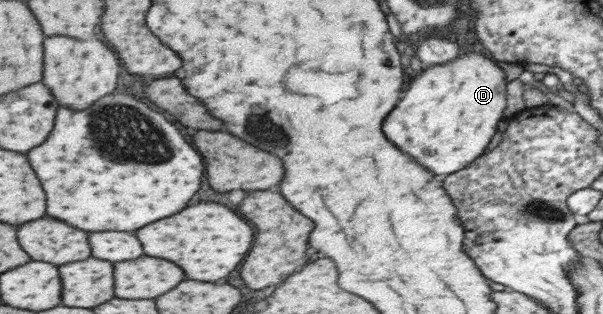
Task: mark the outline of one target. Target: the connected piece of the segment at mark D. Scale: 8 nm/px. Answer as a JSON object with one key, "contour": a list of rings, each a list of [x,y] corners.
{"contour":[[[481,52],[460,54],[446,65],[426,67],[386,117],[384,135],[402,151],[418,159],[434,175],[445,177],[468,167],[480,157],[503,118],[506,73]]]}

